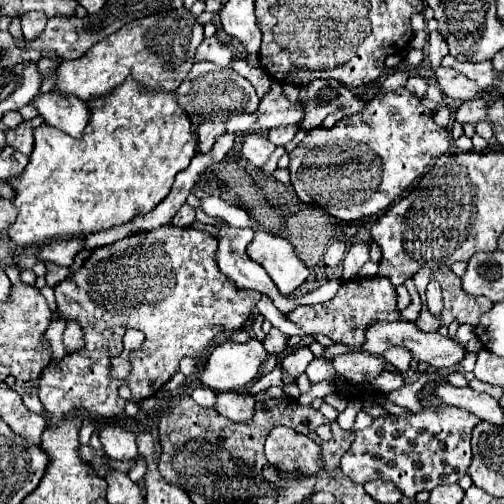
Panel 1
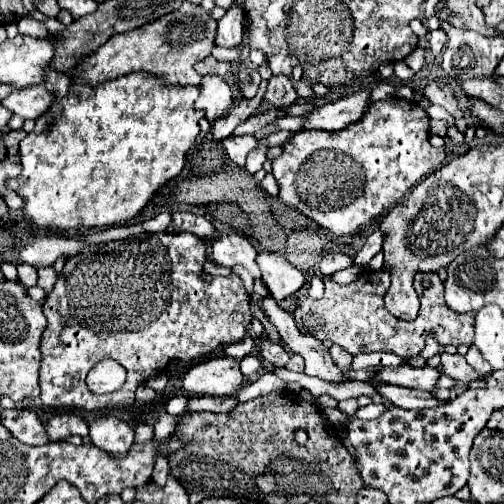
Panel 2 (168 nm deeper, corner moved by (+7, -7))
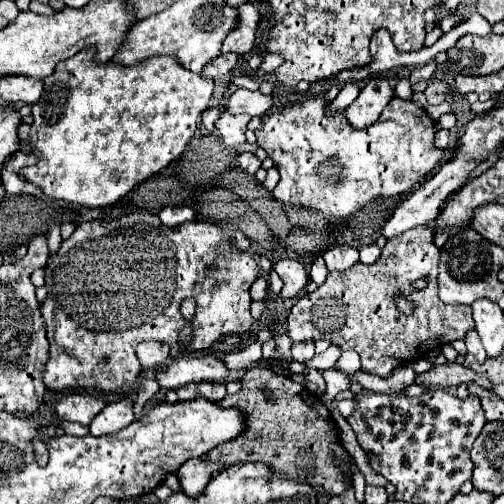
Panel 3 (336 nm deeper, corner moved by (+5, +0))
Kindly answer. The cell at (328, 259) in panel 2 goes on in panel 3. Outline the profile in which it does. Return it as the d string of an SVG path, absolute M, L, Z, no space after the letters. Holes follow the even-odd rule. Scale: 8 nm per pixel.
M338 246L338 248L330 248L326 254L324 254L324 260L326 260L326 266L328 270L348 270L352 264L358 262L358 250L354 246Z

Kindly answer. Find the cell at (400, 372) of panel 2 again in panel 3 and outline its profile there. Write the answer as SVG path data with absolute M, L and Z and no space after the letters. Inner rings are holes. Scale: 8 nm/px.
M434 364L432 370L416 374L416 384L426 384L426 386L436 386L436 388L446 388L446 386L458 386L460 382L476 382L488 390L492 390L492 384L486 376L474 374L470 368L462 364Z

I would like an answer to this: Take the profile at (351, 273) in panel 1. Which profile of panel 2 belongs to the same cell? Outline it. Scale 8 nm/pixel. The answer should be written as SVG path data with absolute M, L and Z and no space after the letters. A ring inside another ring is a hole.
M374 231L368 239L366 239L366 245L358 251L358 255L354 257L354 263L356 265L368 265L370 263L370 259L378 253L378 251L382 251L382 243L384 243L384 233L382 231Z

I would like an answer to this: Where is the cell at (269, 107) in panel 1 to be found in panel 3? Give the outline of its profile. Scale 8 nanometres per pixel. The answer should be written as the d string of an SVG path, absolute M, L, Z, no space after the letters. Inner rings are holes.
M372 78L358 94L358 98L344 110L346 120L350 120L350 126L354 130L368 128L374 124L384 110L384 106L394 96L392 86L384 78Z

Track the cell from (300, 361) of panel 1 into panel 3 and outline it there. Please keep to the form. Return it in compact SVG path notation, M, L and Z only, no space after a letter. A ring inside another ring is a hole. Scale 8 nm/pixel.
M294 342L292 344L292 360L306 364L310 358L314 358L314 342Z

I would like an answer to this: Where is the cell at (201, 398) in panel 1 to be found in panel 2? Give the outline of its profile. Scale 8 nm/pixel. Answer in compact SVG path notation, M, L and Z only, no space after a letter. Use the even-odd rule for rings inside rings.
M176 395L176 397L172 397L172 399L166 403L166 413L170 413L170 415L180 415L180 413L184 413L186 403L188 403L188 397Z

